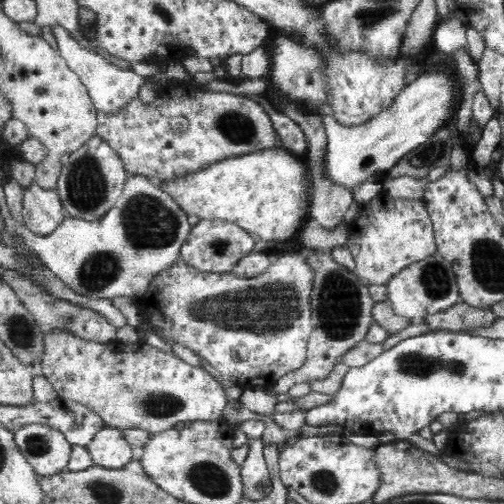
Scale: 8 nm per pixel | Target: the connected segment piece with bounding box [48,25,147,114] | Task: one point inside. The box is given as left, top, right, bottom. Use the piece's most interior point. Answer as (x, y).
(110, 88)

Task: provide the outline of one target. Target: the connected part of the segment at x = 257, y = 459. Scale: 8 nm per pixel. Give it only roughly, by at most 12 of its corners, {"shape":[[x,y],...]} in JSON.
{"shape":[[248,439],[241,466],[244,499],[271,495],[272,479],[261,439]]}

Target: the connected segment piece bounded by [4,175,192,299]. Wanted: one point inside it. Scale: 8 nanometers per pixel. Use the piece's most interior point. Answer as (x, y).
(120, 254)

